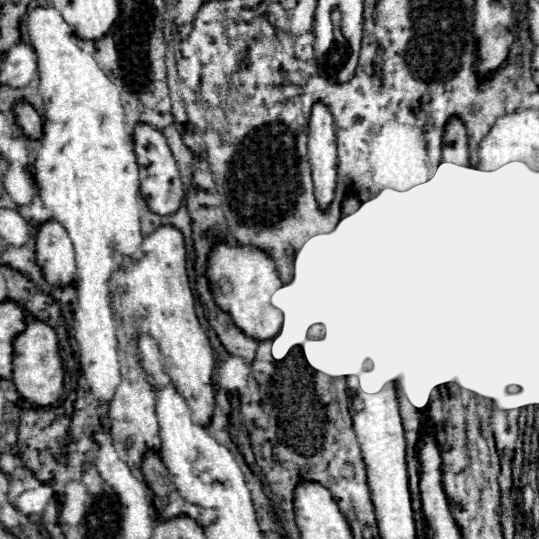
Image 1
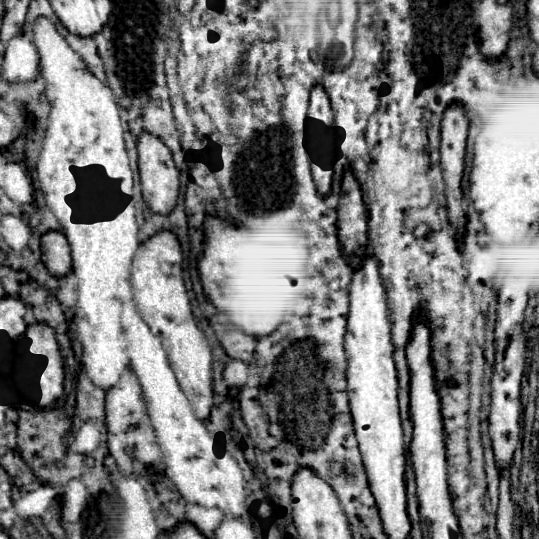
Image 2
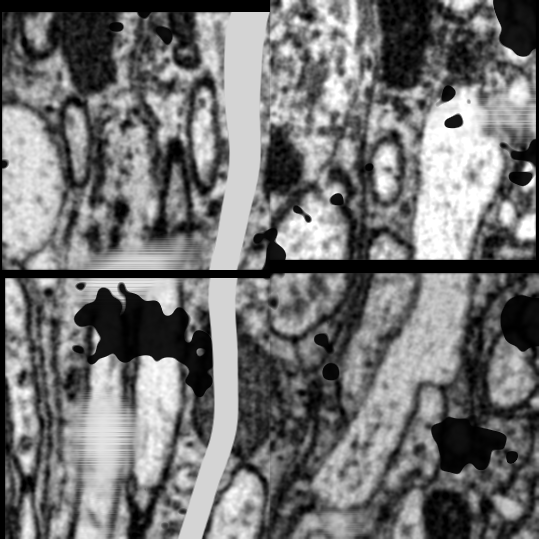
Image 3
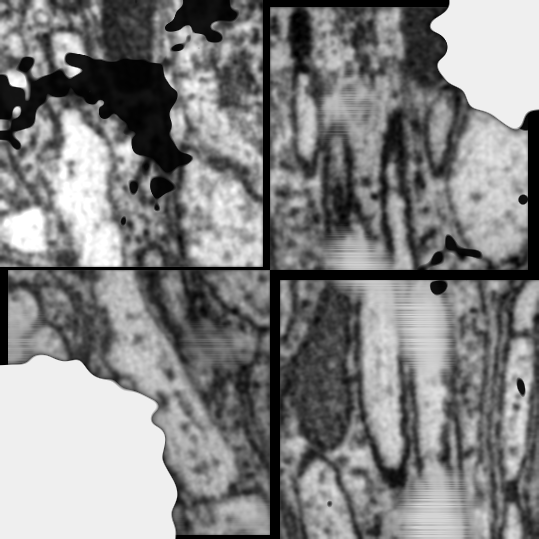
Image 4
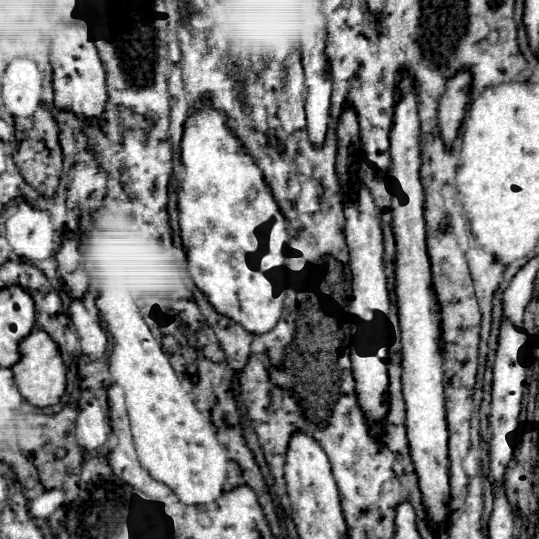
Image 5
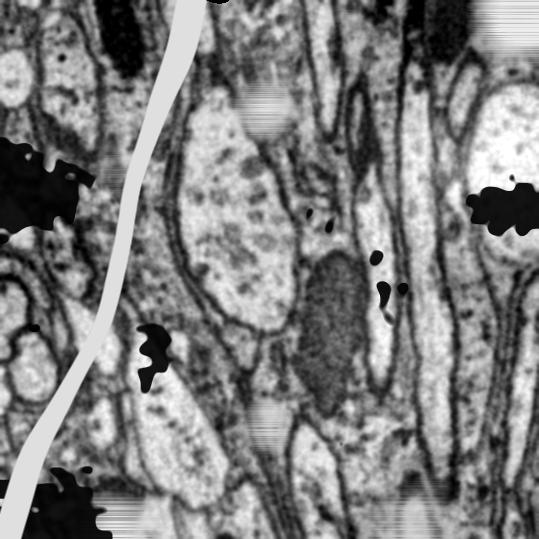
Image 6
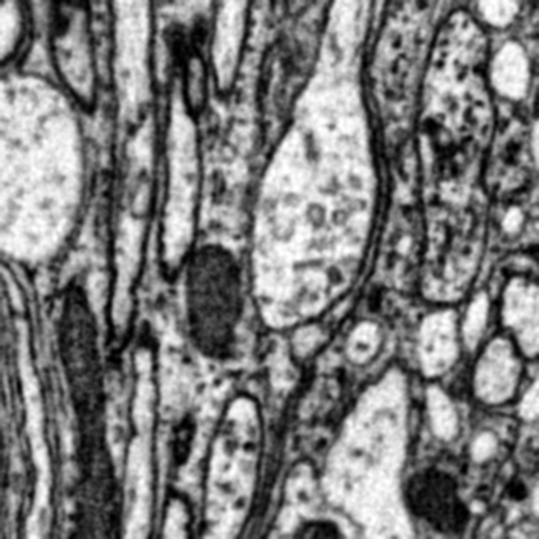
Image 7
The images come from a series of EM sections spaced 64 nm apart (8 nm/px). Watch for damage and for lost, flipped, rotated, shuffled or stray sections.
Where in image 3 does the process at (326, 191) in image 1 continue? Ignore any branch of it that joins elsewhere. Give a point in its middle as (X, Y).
(202, 129)

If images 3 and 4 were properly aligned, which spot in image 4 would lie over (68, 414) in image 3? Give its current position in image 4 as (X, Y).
(470, 418)

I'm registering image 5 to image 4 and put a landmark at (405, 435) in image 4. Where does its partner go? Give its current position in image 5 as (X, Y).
(395, 425)

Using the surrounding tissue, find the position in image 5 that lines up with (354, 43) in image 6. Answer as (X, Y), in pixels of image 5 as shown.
(344, 40)

